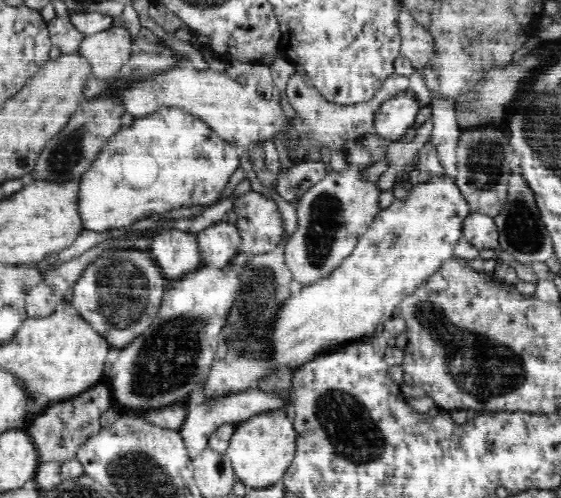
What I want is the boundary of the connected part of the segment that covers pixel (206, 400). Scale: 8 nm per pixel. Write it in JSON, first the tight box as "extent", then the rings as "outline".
{"extent":[181,384,295,458],"outline":[[[289,384],[287,388],[273,389],[263,392],[253,386],[245,390],[229,390],[228,392],[215,393],[213,396],[206,396],[203,392],[195,393],[187,403],[184,404],[188,410],[187,420],[181,427],[181,434],[186,438],[190,455],[195,458],[207,447],[209,437],[220,426],[224,424],[236,425],[244,419],[251,418],[253,414],[259,414],[263,410],[285,409],[291,410],[294,404],[295,387]]]}

